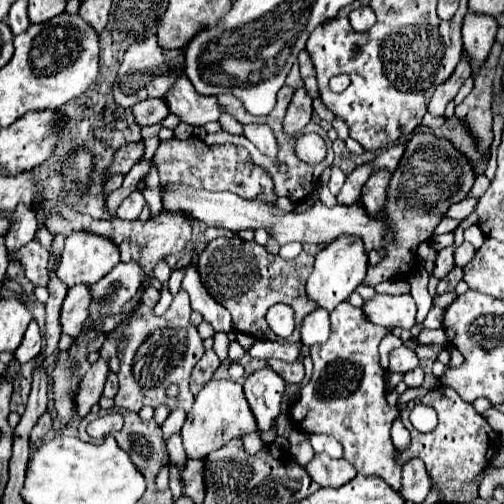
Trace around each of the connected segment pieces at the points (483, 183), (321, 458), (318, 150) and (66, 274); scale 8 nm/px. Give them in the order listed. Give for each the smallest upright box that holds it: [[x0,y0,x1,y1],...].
[[468,171,491,198],[306,455,358,487],[296,133,326,163],[56,231,120,287]]

